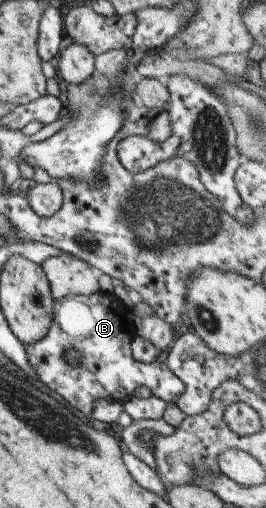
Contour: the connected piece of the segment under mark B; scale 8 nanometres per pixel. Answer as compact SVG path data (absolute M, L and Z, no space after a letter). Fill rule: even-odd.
M113 292L54 299L53 310L49 332L41 340L25 345L27 358L36 376L84 415L91 414L93 404L101 399L127 402L139 386L147 386L153 396L174 403L185 392L185 384L167 368L165 360L145 364L133 358L130 347L135 335L133 314ZM69 349L77 349L82 354L79 366L72 367L65 360L65 351Z

